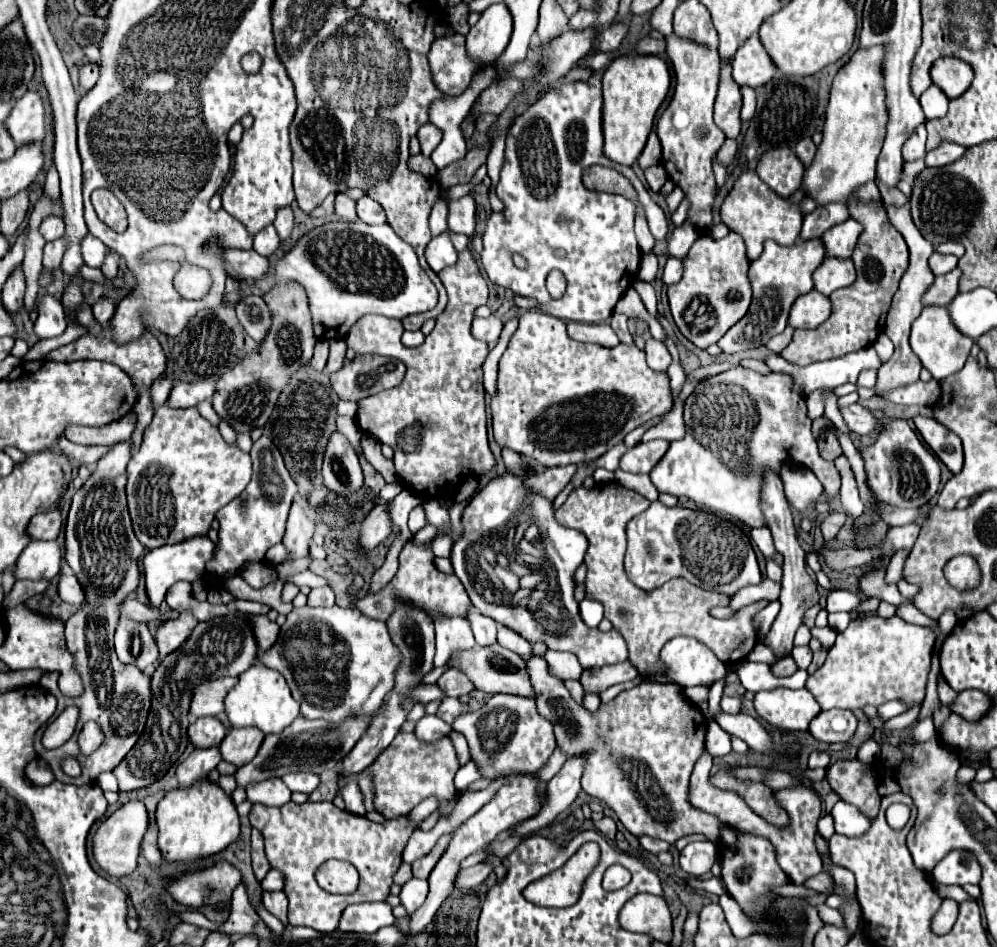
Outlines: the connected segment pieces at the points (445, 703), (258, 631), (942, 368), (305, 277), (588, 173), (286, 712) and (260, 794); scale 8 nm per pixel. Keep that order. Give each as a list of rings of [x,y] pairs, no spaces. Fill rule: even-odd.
[[[444,698],[444,700],[442,700],[442,706],[440,706],[440,710],[438,710],[438,716],[440,716],[446,724],[450,724],[450,722],[456,720],[460,714],[468,714],[468,712],[470,712],[470,706],[464,704],[464,702],[460,702],[458,698]]]
[[[256,616],[254,618],[254,634],[258,640],[260,650],[270,650],[270,646],[276,642],[280,634],[280,626],[276,622],[270,622],[266,616]]]
[[[928,306],[922,310],[922,314],[912,324],[910,346],[912,346],[914,354],[918,354],[922,366],[934,376],[934,380],[944,380],[944,378],[956,374],[958,370],[962,370],[964,362],[970,356],[974,340],[960,334],[960,330],[956,330],[956,324],[952,322],[946,306],[942,306],[942,308],[940,306]]]
[[[362,196],[356,200],[356,212],[360,218],[356,222],[328,222],[304,234],[274,268],[276,284],[298,282],[306,290],[316,338],[346,338],[348,330],[364,314],[382,314],[402,320],[410,314],[432,310],[438,302],[436,286],[418,264],[412,246],[384,224],[386,214],[382,206]]]
[[[592,166],[592,168],[584,170],[584,184],[598,192],[626,196],[634,202],[637,200],[637,194],[629,180],[618,174],[616,170],[610,170],[610,168]]]
[[[262,662],[250,666],[244,674],[240,674],[238,684],[226,696],[226,714],[232,722],[232,728],[256,726],[264,734],[280,734],[288,724],[298,718],[298,710],[300,706],[292,698],[284,676],[278,670],[264,666]]]
[[[270,778],[268,782],[264,782],[264,786],[246,786],[246,792],[252,804],[284,806],[290,802],[290,790],[280,778]]]

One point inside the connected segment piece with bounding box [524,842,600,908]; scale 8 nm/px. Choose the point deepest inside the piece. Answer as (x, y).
(560, 889)

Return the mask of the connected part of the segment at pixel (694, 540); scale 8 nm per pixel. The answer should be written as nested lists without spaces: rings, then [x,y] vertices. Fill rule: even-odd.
[[[656,500],[648,510],[628,522],[626,534],[628,552],[624,568],[628,578],[642,590],[658,588],[682,576],[704,590],[736,594],[740,588],[762,580],[750,538],[738,524],[726,518],[682,506],[668,508]]]

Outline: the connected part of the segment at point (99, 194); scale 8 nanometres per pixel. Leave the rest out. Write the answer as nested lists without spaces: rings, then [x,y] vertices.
[[[94,190],[92,192],[92,204],[96,208],[98,218],[108,224],[116,232],[124,232],[128,228],[128,216],[124,206],[114,198],[110,190]]]

